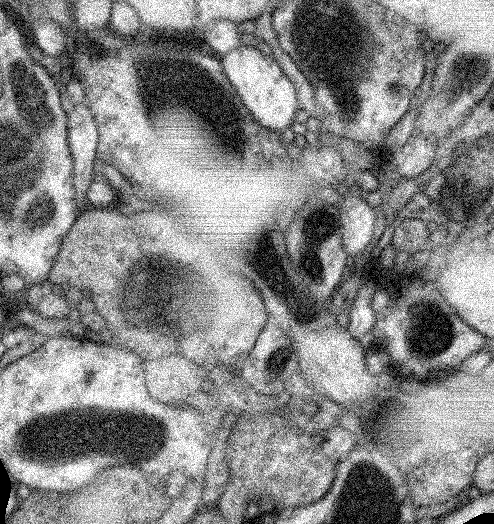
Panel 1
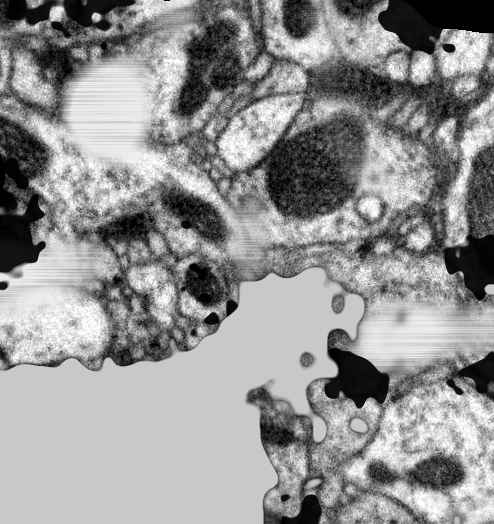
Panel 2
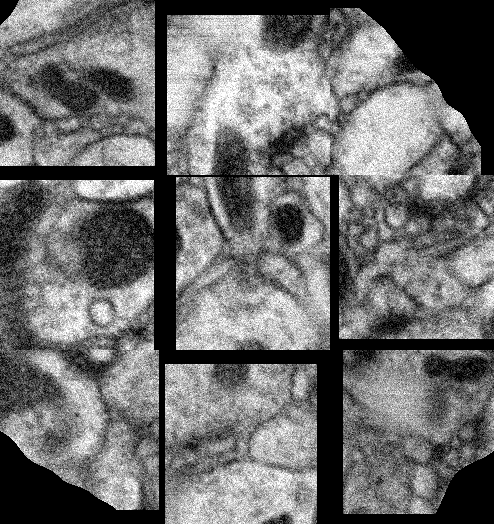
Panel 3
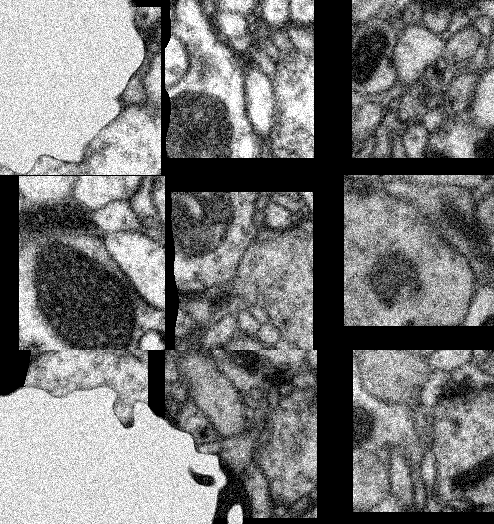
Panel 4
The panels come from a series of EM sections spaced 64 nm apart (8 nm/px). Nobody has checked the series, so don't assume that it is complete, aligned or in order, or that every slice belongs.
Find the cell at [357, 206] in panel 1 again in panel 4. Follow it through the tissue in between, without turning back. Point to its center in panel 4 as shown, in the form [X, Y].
[419, 49]

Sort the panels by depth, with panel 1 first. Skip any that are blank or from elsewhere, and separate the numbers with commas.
1, 4, 2, 3

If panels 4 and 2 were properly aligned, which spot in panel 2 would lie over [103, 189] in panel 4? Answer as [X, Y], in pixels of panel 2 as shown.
[304, 50]

